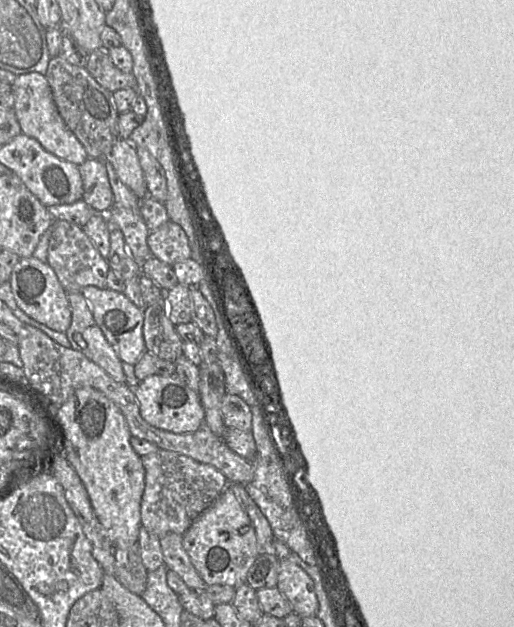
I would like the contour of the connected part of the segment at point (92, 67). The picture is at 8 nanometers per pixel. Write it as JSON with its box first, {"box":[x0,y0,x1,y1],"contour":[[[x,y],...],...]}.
{"box":[85,48,137,92],"contour":[[[103,48],[90,52],[85,68],[98,84],[110,92],[123,88],[136,89],[137,81],[132,72],[119,70]]]}

